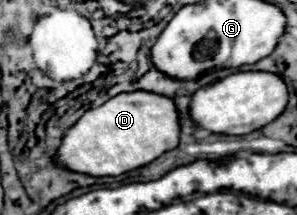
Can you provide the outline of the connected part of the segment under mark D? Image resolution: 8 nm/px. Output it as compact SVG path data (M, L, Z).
M135 90L127 94L117 94L115 98L107 100L103 106L95 110L87 110L79 118L79 122L65 132L57 158L63 166L75 172L83 172L91 176L119 176L123 172L141 168L157 160L161 154L169 150L175 150L179 146L179 134L181 134L179 116L177 116L177 106L173 104L173 100L169 100L169 96L157 96L155 92Z

